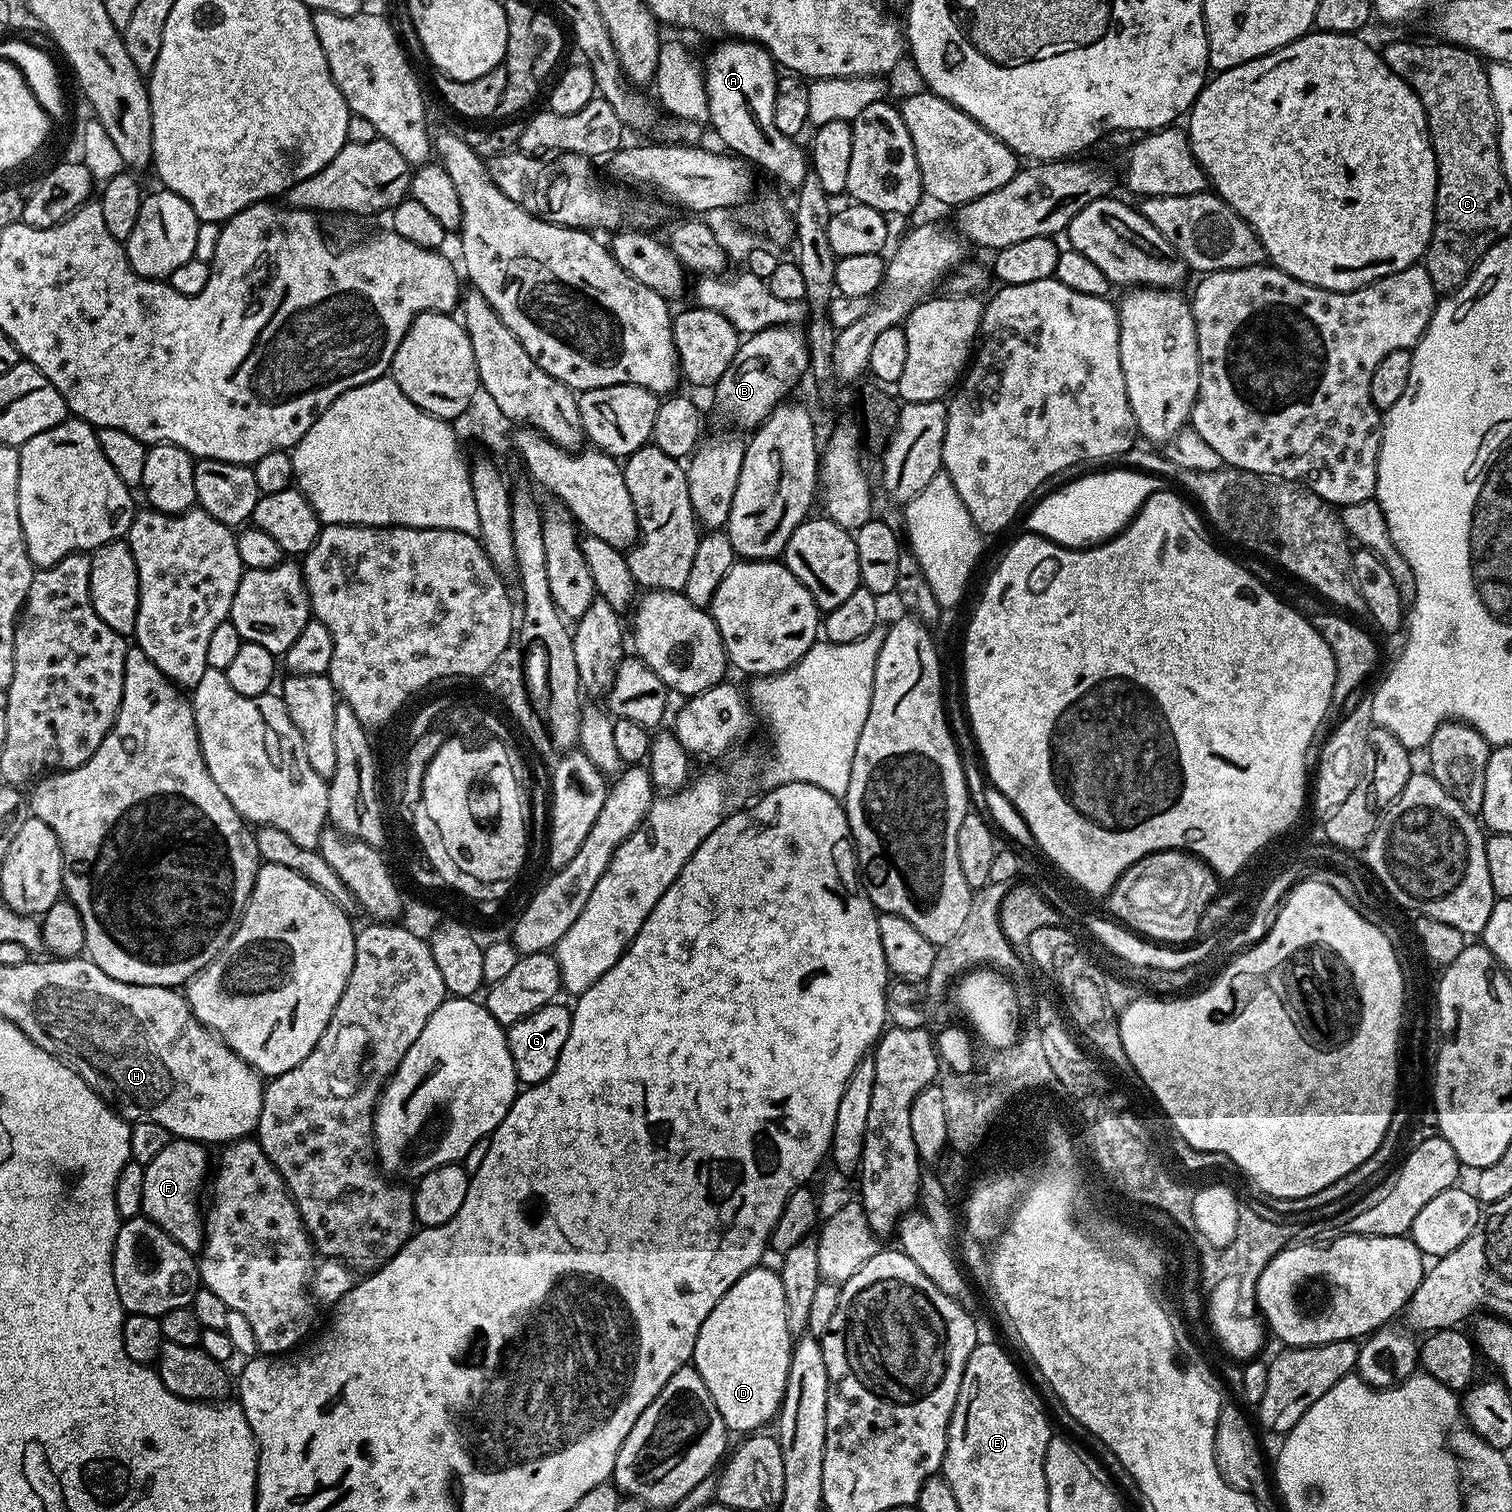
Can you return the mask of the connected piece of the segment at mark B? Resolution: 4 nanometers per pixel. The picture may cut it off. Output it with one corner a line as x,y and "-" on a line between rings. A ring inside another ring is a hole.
796,326
772,327
762,329
741,339
740,346
734,361
726,368
726,373
714,385
713,394
716,398
716,406
719,412
732,418
738,425
755,430
760,427
767,416
781,404
784,396
800,380
800,375
809,371
808,348
805,333

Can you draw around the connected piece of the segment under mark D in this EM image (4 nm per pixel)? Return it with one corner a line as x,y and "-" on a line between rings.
775,1267
751,1268
706,1314
694,1342
691,1367
702,1374
729,1433
752,1434
777,1419
790,1370
794,1337
786,1326
786,1290

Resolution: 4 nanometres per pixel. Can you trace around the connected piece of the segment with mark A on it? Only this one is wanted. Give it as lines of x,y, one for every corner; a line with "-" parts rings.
729,39
706,58
705,88
708,91
711,127
716,127
723,147
757,169
765,168
780,184
800,189
810,170
810,160
793,137
774,126
774,98
778,65
761,44

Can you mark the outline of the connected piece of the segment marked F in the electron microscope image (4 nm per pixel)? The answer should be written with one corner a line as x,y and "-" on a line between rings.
174,1138
166,1150
154,1157
154,1162
144,1165
142,1178
142,1215
193,1254
199,1253
204,1243
202,1204
200,1208
196,1195
210,1176
208,1152
209,1149
197,1141

